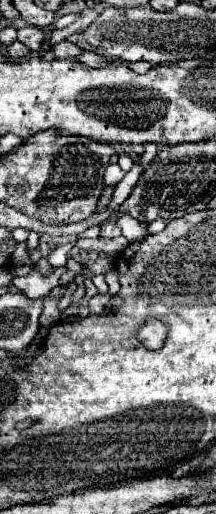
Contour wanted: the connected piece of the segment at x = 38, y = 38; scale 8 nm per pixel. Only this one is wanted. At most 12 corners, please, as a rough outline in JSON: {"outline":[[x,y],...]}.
{"outline":[[32,25],[18,29],[18,41],[30,51],[44,43],[44,31]]}

